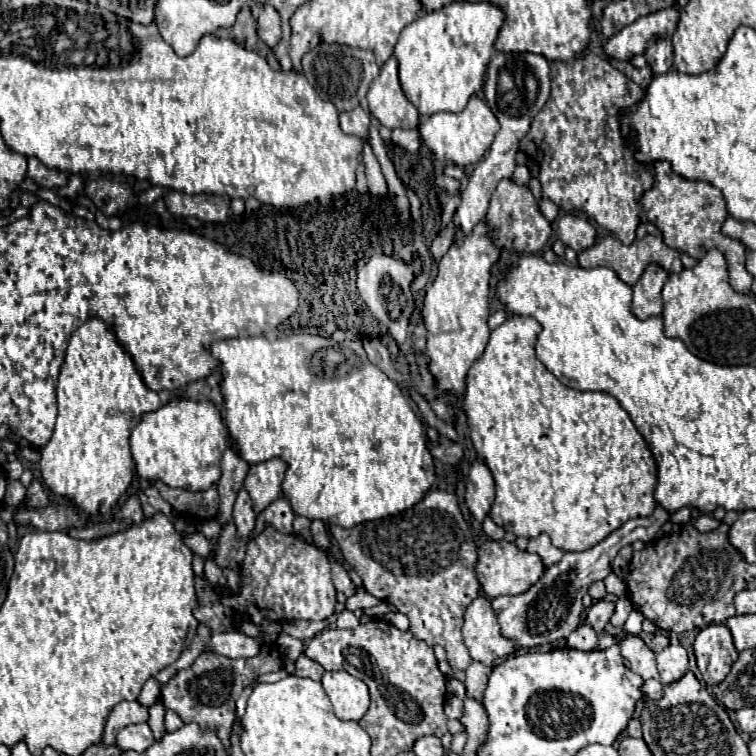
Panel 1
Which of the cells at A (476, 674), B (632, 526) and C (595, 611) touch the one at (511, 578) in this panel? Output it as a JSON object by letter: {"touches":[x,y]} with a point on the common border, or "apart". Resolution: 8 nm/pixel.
{"A":"apart","B":{"touches":[521,592]},"C":"apart"}

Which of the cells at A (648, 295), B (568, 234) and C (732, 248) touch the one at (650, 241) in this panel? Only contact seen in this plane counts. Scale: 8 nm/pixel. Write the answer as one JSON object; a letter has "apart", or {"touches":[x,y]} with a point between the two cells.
{"A":{"touches":[646,267]},"B":{"touches":[588,247]},"C":{"touches":[661,234]}}

